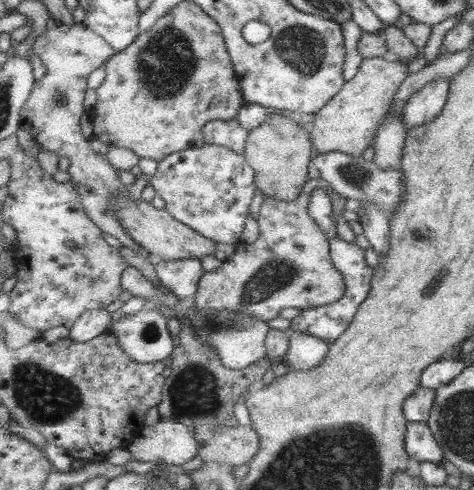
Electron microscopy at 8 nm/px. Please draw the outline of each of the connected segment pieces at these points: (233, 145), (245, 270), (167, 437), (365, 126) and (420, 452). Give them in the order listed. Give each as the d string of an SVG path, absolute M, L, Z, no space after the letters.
M236 118L232 120L212 120L204 126L205 144L217 144L245 154L247 131Z
M320 177L310 178L304 183L296 200L264 197L257 218L260 230L257 241L252 245L236 246L232 256L223 260L218 269L206 271L201 276L200 286L194 295L195 306L245 316L254 314L254 317L267 322L276 319L286 308L318 308L338 300L345 291L344 277L332 264L326 232L314 222L308 210L311 194L317 188L330 194L337 235L342 240L353 241L356 234L342 216L348 198L332 192L331 186Z
M162 418L155 426L145 427L126 450L134 460L182 466L194 460L200 446L189 425Z
M381 57L362 59L357 73L345 81L342 88L316 112L309 132L315 153L340 151L360 156L372 146L376 131L384 115L393 106L395 92L407 77L408 62L401 59L388 61Z
M410 421L406 425L405 450L409 458L420 463L431 462L442 465L444 454L436 444L434 435L425 422Z

